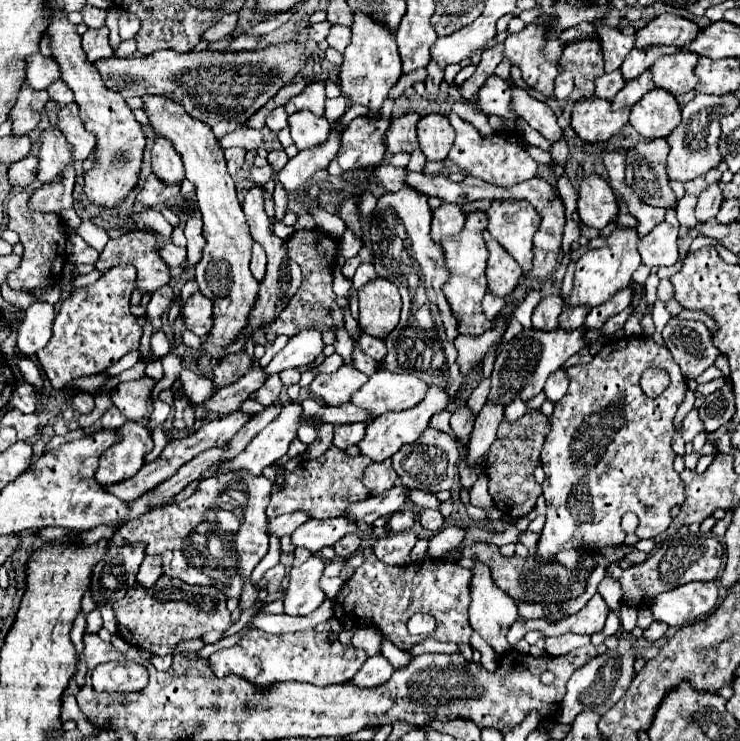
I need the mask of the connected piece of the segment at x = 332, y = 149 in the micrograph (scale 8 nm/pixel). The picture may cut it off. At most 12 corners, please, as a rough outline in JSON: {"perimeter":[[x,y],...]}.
{"perimeter":[[339,133],[325,145],[299,151],[279,171],[291,195],[315,171],[325,169],[339,149]]}

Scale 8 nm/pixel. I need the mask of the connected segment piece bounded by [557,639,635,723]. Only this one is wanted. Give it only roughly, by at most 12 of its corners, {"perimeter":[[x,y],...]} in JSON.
{"perimeter":[[621,639],[567,683],[557,721],[585,709],[607,713],[633,679],[635,657]]}

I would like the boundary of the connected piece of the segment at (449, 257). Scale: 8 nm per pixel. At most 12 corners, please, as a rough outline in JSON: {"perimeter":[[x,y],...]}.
{"perimeter":[[467,215],[457,237],[441,241],[443,285],[459,333],[491,327],[487,292],[487,215]]}

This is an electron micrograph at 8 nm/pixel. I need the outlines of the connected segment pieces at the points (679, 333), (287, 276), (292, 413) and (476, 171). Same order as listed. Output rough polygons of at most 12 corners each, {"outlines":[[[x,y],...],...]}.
{"outlines":[[[671,317],[663,339],[685,379],[715,363],[709,329]],[[265,189],[243,199],[251,237],[267,253],[267,273],[245,333],[273,321],[301,285],[287,241],[271,231]],[[299,403],[285,405],[239,457],[217,473],[261,475],[297,437]],[[451,113],[447,159],[465,175],[513,187],[537,175],[519,133],[483,137]]]}

